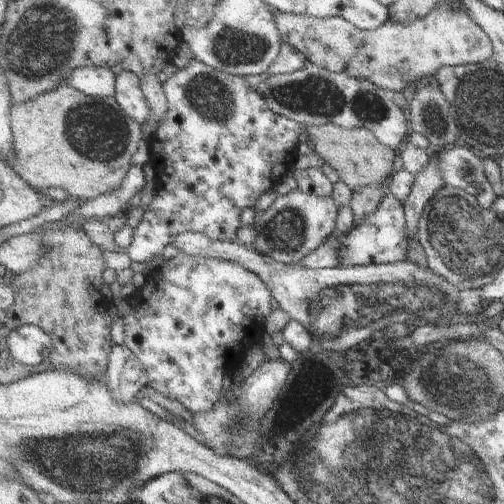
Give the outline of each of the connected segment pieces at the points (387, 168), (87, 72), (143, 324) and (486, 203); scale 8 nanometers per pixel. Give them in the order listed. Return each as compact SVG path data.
M337 124L307 127L314 150L329 164L354 193L365 186L375 186L391 179L395 168L395 149L383 144L368 128L341 128Z
M107 67L77 68L65 85L95 98L113 98L116 93L117 74Z
M179 253L160 266L159 270L153 270L147 276L146 283L142 287L137 288L131 295L124 298L117 297L112 300L123 319L125 330L124 342L139 357L139 360L143 362L145 372L149 376L149 386L162 396L177 400L177 402L180 402L189 412L195 415L213 410L215 405L221 400L221 396L223 396L223 382L225 382L225 371L230 367L237 368L242 365L243 356L248 349L260 340L259 334L266 332L265 321L269 320L273 314L273 299L271 289L263 278L257 273L251 272L245 266L241 266L241 264Z
M459 143L453 147L446 148L439 154L439 157L442 159L440 164L441 176L443 176L446 186L465 190L478 199L479 204L482 204L486 209L493 208L498 196L487 178L484 169L484 159L474 149L467 144Z

